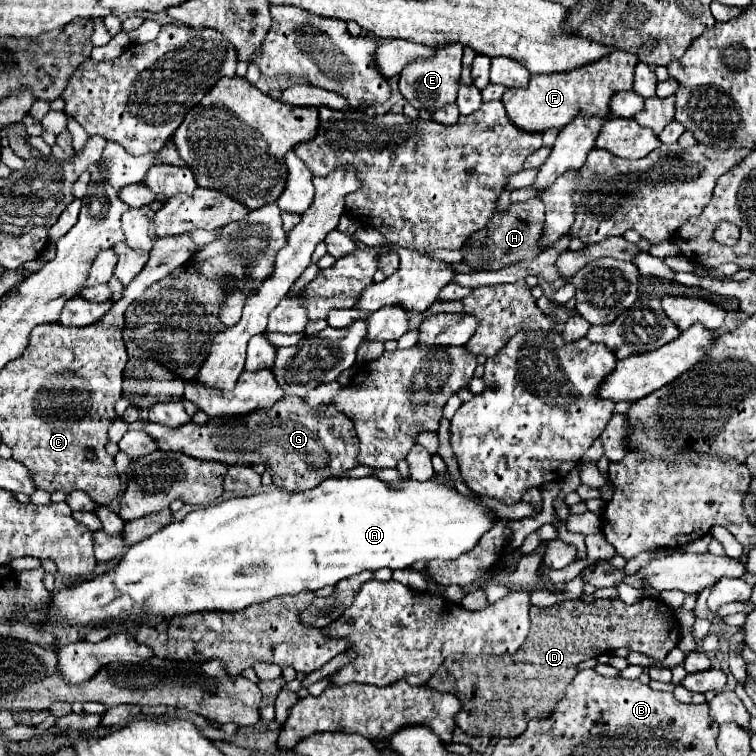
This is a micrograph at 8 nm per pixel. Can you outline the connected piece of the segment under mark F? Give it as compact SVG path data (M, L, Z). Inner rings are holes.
M615 48L611 54L591 64L585 64L583 68L575 68L569 72L555 72L555 74L531 74L529 86L509 88L501 100L505 104L507 116L521 130L545 132L553 126L563 128L577 114L605 116L609 112L611 94L619 90L631 90L637 62L639 62L637 54L629 54L625 50Z

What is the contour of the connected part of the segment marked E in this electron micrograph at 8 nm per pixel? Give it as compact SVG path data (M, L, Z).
M451 42L449 46L435 46L431 50L433 50L431 58L415 58L399 74L399 90L407 98L407 102L411 102L417 110L425 108L429 112L441 108L447 102L455 102L457 82L461 76L463 46L459 42Z

